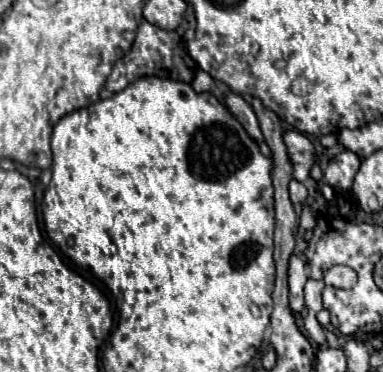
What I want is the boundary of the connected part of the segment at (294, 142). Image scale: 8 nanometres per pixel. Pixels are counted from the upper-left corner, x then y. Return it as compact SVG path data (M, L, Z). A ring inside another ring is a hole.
M285 131L283 141L287 145L289 161L293 165L293 177L297 181L305 181L309 177L309 169L311 169L311 165L315 161L315 147L299 131Z

